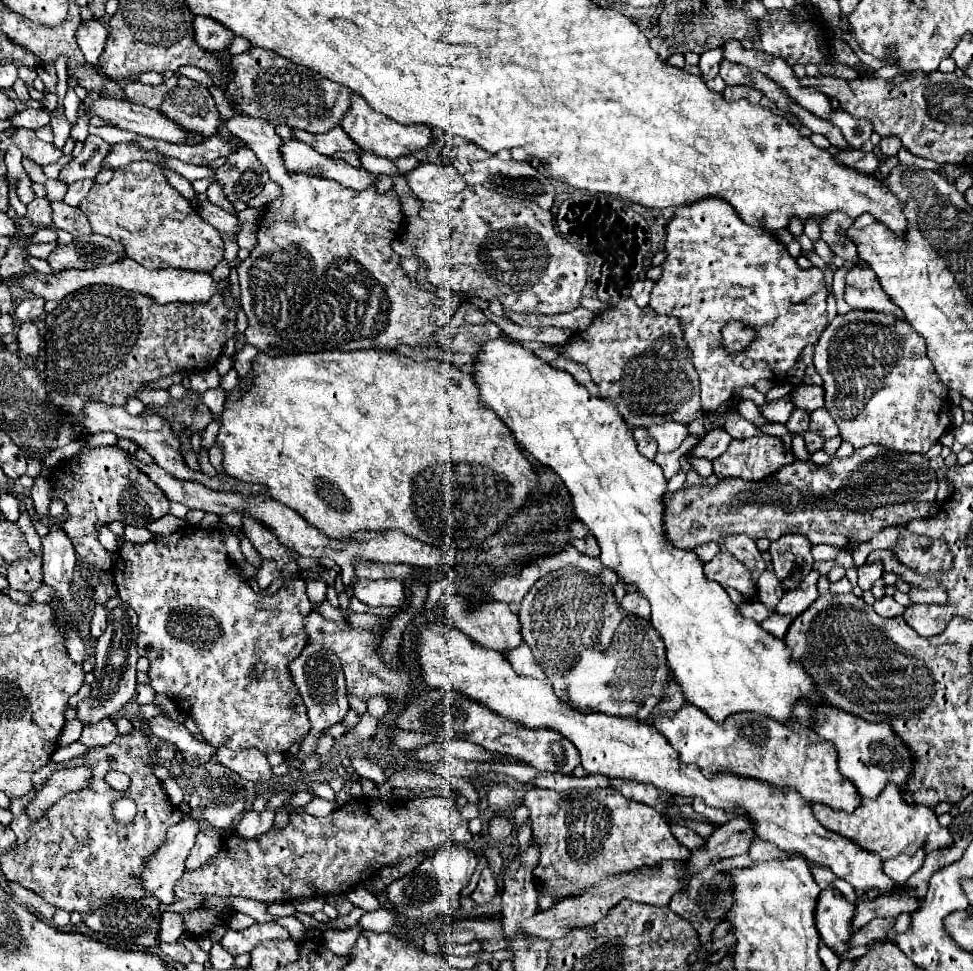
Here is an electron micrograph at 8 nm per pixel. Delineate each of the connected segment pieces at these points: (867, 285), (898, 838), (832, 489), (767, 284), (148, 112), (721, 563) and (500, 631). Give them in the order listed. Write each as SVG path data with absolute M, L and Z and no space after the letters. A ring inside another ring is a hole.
M854 266L848 270L844 300L852 308L870 308L874 312L896 314L902 318L902 312L894 308L890 296L880 288L872 268L868 266Z
M888 784L876 800L862 798L860 808L856 808L852 814L832 810L824 804L814 804L812 812L820 820L820 824L824 824L824 828L840 832L840 836L846 836L848 840L852 840L854 844L868 852L880 854L882 860L896 858L898 854L914 856L918 850L924 850L928 854L932 850L952 846L952 834L948 832L948 828L942 828L938 824L934 810L924 808L920 804L914 806L906 804L900 796L900 790L894 784Z
M866 446L866 448L860 448L860 450L854 450L848 458L832 458L830 464L822 466L822 468L816 468L814 462L796 462L796 464L790 464L788 468L782 468L782 472L778 472L778 476L772 476L768 480L762 480L762 482L746 482L746 480L722 480L718 482L716 486L690 486L690 488L680 488L678 492L674 494L664 494L664 516L662 516L662 522L664 522L664 532L666 532L666 540L674 546L674 548L696 548L700 546L702 542L720 542L720 538L728 536L728 534L748 534L752 536L754 540L760 540L760 538L766 538L770 542L778 540L780 536L784 534L802 534L810 540L812 546L816 544L828 544L828 546L836 546L840 550L856 550L860 544L864 542L870 542L872 536L888 526L902 526L904 532L900 532L898 536L898 542L890 548L896 556L898 562L902 562L904 566L908 566L910 570L918 572L918 574L934 574L934 572L948 572L952 570L952 560L954 560L954 554L948 550L948 544L942 540L932 540L928 536L922 536L922 534L914 534L914 532L906 532L906 524L910 520L916 520L916 518L926 518L928 516L928 510L930 506L934 504L934 498L936 498L936 484L930 482L926 484L926 456L922 454L906 454L906 452L896 452L896 450L888 450L884 446Z
M702 198L696 204L678 208L666 226L666 250L668 260L662 264L662 278L650 294L650 306L654 312L676 316L682 322L684 338L694 354L692 362L700 374L702 408L706 412L714 412L722 402L734 398L734 388L738 386L750 386L762 378L774 382L784 380L786 370L796 364L800 352L806 346L816 344L828 326L828 288L824 282L824 272L814 266L808 270L800 268L782 242L778 242L770 232L740 220L736 210L722 198ZM730 320L750 324L758 338L746 352L728 358L722 352L720 328Z
M98 98L90 106L84 102L78 108L78 116L84 114L98 116L100 120L120 128L128 130L146 138L156 138L156 140L166 140L166 142L178 142L186 144L188 136L186 132L174 124L168 116L164 116L160 110L152 110L134 102L122 102L114 98Z
M718 552L710 562L704 564L704 576L716 580L724 588L734 588L746 598L756 597L757 586L751 580L748 569L730 552Z
M462 594L446 595L444 616L449 626L460 628L464 634L468 634L474 642L494 648L498 652L504 652L504 648L516 648L522 644L520 636L520 622L518 616L510 612L508 604L504 602L484 602L484 604L468 604L470 600Z

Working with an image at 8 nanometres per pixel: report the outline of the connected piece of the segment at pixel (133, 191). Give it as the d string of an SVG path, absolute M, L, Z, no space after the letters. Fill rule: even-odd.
M142 160L120 166L108 184L94 182L80 202L80 210L88 216L94 232L120 240L128 258L150 270L186 268L210 272L224 256L224 242L218 230L200 218L192 202L172 188L164 170L152 162Z

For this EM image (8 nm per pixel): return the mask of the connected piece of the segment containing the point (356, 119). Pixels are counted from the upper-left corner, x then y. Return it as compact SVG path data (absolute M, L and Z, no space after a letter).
M352 94L352 98L350 98L350 110L346 112L346 116L342 120L342 128L360 146L360 150L366 150L366 152L372 152L372 154L382 156L382 158L390 158L390 160L396 160L400 156L406 156L406 154L412 154L416 150L426 148L430 138L432 138L428 126L422 126L422 124L402 126L402 124L390 120L388 116L372 110L368 106L368 102L358 94Z

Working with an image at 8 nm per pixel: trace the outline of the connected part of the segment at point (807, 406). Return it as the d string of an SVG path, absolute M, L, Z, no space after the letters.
M800 384L800 386L792 388L790 398L792 398L792 404L796 408L808 410L808 412L824 406L824 390L822 390L822 386L806 386L806 384Z

